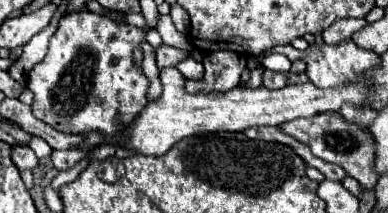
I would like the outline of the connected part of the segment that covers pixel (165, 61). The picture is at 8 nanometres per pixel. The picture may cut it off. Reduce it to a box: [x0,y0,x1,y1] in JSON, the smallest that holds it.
[157,45,189,69]

